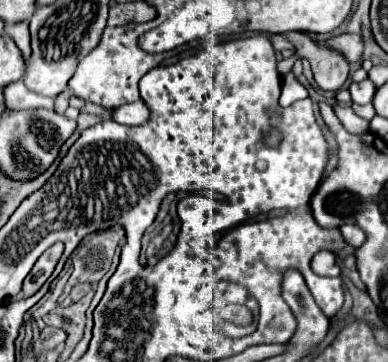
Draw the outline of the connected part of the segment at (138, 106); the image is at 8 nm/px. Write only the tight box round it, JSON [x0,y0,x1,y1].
[111,100,147,126]

